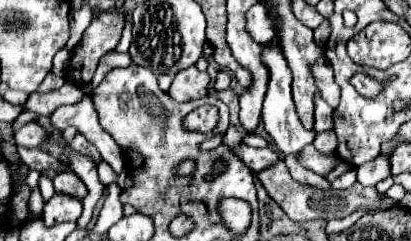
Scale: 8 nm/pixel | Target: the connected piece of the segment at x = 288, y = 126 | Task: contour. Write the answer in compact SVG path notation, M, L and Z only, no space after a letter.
M273 39L271 47L263 51L263 63L267 63L269 73L271 73L267 95L265 95L265 101L263 101L263 113L261 113L265 131L271 135L271 139L275 141L275 147L277 147L277 151L281 155L299 153L303 147L312 144L316 131L305 129L301 125L299 117L297 117L297 111L295 111L295 105L293 105L293 97L291 97L291 71L289 71L287 63L285 63L285 57L281 55L281 47L279 47L277 39Z

